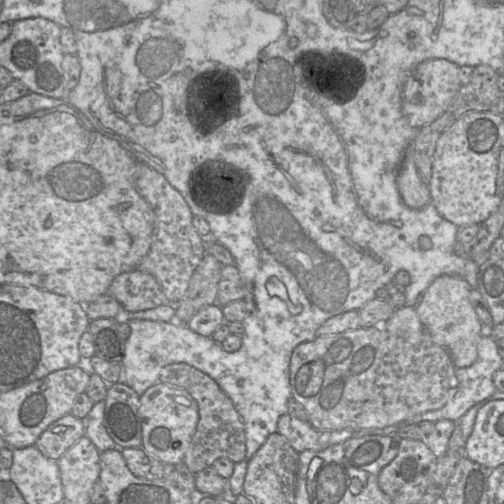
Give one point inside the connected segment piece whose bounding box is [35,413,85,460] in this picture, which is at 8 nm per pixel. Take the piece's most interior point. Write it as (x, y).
(59, 436)

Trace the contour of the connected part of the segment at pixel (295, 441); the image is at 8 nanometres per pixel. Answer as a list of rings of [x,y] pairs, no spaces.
[[[290,413],[284,414],[278,420],[277,432],[283,435],[297,451],[320,451],[330,445],[342,443],[354,436],[350,430],[320,431],[308,421],[300,420]]]

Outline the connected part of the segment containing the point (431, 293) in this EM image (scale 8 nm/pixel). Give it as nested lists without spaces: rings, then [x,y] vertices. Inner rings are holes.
[[[455,275],[437,277],[422,294],[415,309],[419,320],[433,341],[445,348],[456,368],[471,366],[478,357],[478,344],[483,336],[483,324],[470,302],[472,288],[466,280]]]

